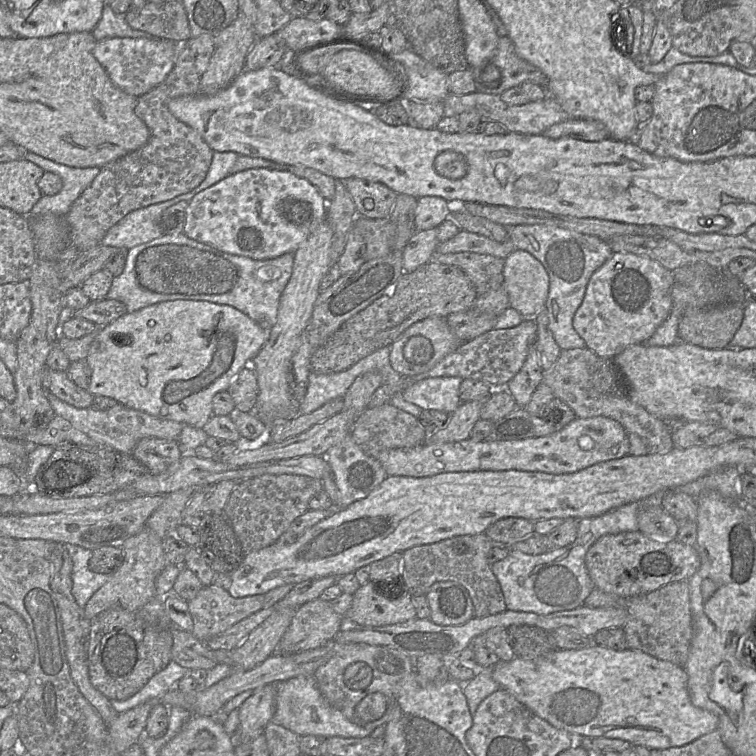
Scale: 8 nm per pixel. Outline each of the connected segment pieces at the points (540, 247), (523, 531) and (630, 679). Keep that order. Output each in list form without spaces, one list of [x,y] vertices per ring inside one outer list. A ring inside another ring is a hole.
[[[524,224],[508,227],[508,239],[516,249],[534,256],[545,268],[549,277],[548,295],[544,305],[548,328],[559,348],[569,350],[586,347],[584,340],[573,328],[573,317],[583,301],[591,275],[600,268],[613,251],[603,239],[569,229],[545,224]]]
[[[504,518],[488,527],[485,534],[495,545],[507,547],[534,534],[534,522],[522,518]]]
[[[592,644],[589,647],[576,650],[558,649],[555,652],[547,654],[535,660],[524,660],[514,657],[510,661],[498,661],[493,666],[492,678],[501,688],[510,692],[519,702],[525,705],[540,718],[549,722],[552,726],[565,730],[577,738],[615,738],[622,739],[631,743],[631,745],[643,746],[652,749],[668,749],[672,747],[685,746],[696,739],[709,734],[718,728],[718,717],[701,708],[694,706],[690,700],[688,692],[688,676],[683,667],[677,666],[669,661],[657,659],[640,650],[627,648],[622,651]]]

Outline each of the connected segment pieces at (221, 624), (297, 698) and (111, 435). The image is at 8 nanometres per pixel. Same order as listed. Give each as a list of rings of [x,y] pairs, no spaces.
[[[213,583],[204,586],[194,599],[188,601],[188,608],[193,620],[191,633],[205,642],[264,609],[264,595],[234,598]]]
[[[305,675],[277,683],[276,709],[272,722],[298,736],[363,738],[372,732],[352,723],[339,710],[330,705],[320,693],[313,676]]]
[[[46,390],[49,400],[56,415],[69,421],[75,428],[87,434],[97,444],[109,447],[119,452],[132,453],[137,443],[143,438],[160,438],[177,441],[184,424],[151,416],[145,412],[135,410],[120,403],[106,410],[96,410],[93,407],[78,408],[72,406]]]

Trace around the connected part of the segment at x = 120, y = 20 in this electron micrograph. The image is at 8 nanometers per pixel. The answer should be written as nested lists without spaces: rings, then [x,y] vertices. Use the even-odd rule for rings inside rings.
[[[108,4],[104,5],[102,16],[91,32],[96,41],[115,37],[151,37],[147,32],[130,27],[125,19],[125,14],[114,12]]]

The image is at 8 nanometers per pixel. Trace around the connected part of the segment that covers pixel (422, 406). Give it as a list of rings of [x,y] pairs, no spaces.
[[[435,377],[419,380],[402,393],[392,396],[389,403],[420,419],[423,410],[439,410],[453,414],[459,407],[460,377]]]

